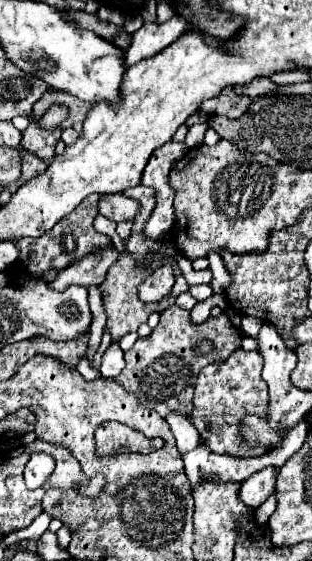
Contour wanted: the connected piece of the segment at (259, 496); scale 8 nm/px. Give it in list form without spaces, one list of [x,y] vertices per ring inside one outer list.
[[[263,468],[255,472],[253,476],[241,482],[239,500],[249,508],[261,506],[261,502],[265,502],[267,496],[275,490],[275,476],[277,476],[277,468]]]

